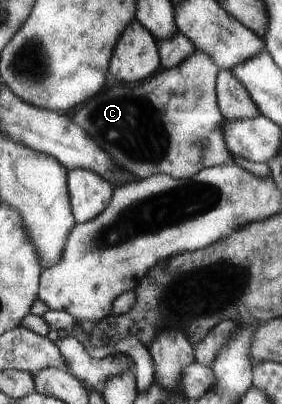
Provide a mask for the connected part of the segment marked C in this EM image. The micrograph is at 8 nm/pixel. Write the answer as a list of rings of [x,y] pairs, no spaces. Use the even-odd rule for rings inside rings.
[[[198,49],[195,56],[187,59],[180,67],[162,69],[145,85],[116,85],[100,92],[73,112],[72,118],[81,128],[87,129],[100,147],[111,153],[122,168],[135,174],[138,179],[143,180],[156,174],[170,174],[178,179],[191,178],[204,168],[221,166],[233,160],[224,139],[226,118],[218,104],[219,72],[219,65],[216,65],[208,52]]]

